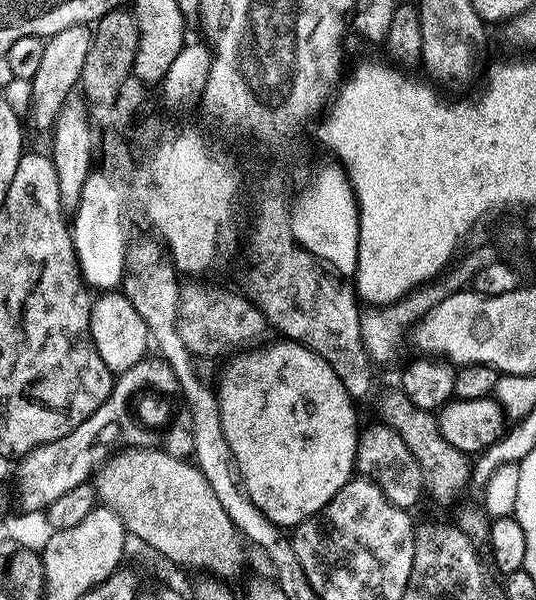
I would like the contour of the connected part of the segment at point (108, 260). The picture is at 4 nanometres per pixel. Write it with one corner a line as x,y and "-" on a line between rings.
90,182
90,186
84,184
73,214
74,257
77,259
85,285
98,292
113,291
124,277
124,247
122,248
124,225
118,221
118,206
114,206
114,190
110,190
106,182

